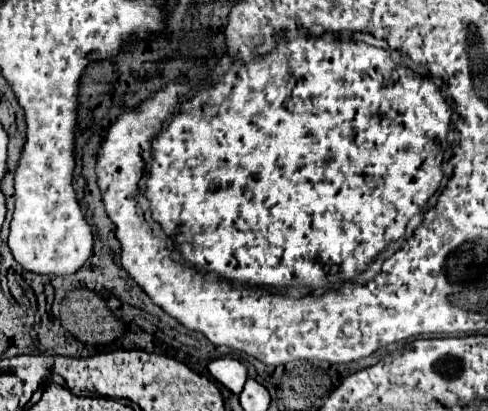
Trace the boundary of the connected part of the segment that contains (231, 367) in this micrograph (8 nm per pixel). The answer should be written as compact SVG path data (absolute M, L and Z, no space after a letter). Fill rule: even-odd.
M221 357L209 363L209 373L223 383L227 389L231 389L235 395L241 393L245 381L247 381L247 369L243 363L231 357Z

